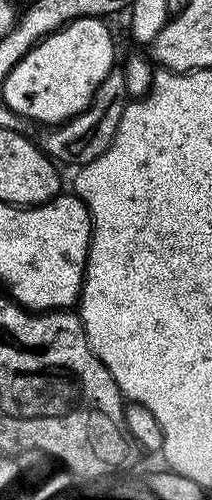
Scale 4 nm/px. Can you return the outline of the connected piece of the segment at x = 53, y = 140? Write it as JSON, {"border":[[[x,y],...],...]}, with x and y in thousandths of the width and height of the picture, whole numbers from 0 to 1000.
{"border":[[[566,140],[528,142],[491,164],[453,180],[434,204],[377,228],[358,228],[330,240],[307,240],[292,248],[259,248],[222,254],[217,264],[189,278],[189,294],[241,320],[278,330],[349,328],[382,332],[472,316],[491,300],[547,276],[547,252],[566,252],[566,236],[585,236],[585,220],[604,206],[594,174],[585,172],[585,148]]]}

